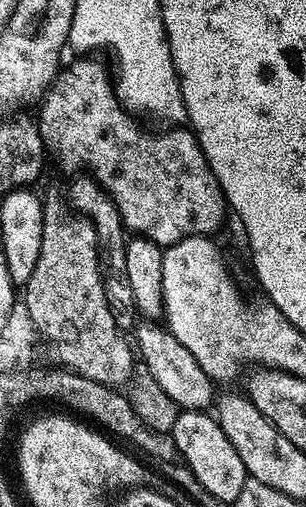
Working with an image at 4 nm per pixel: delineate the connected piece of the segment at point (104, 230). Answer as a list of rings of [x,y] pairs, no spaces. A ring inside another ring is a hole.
[[[78,173],[73,176],[68,190],[68,202],[79,215],[94,222],[98,229],[99,240],[104,241],[104,278],[106,280],[106,296],[108,305],[116,317],[118,326],[123,329],[133,328],[136,323],[136,297],[132,297],[132,285],[128,282],[128,261],[126,260],[126,245],[124,242],[124,228],[122,218],[118,212],[118,206],[112,201],[112,197],[89,173]]]

